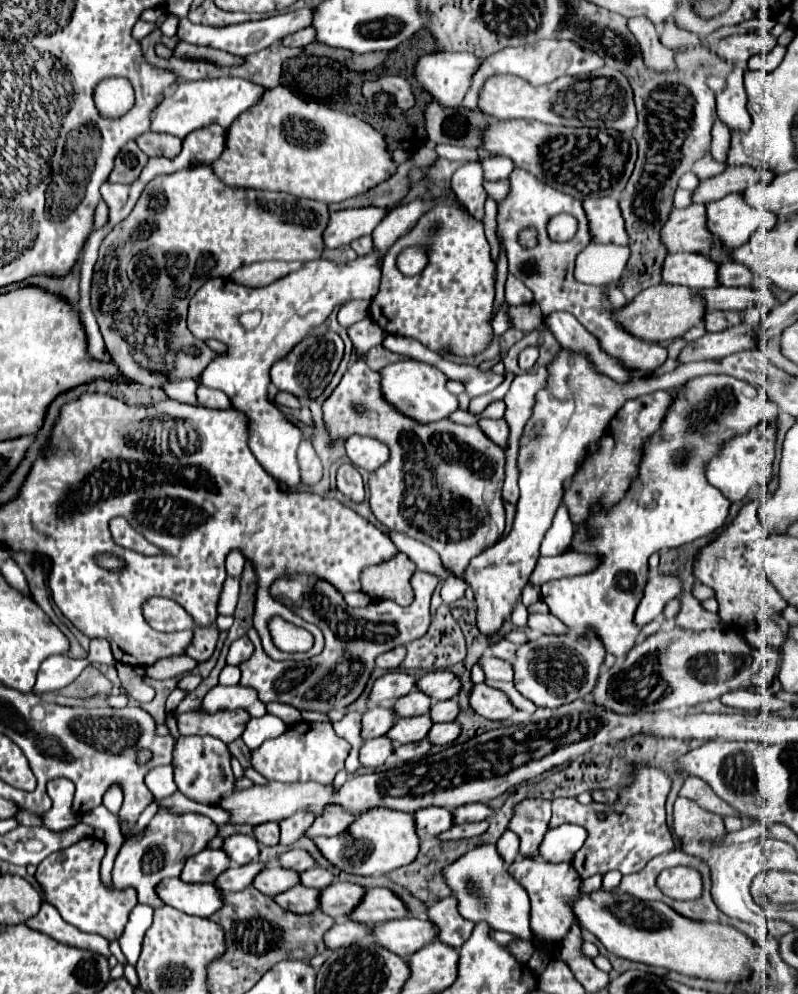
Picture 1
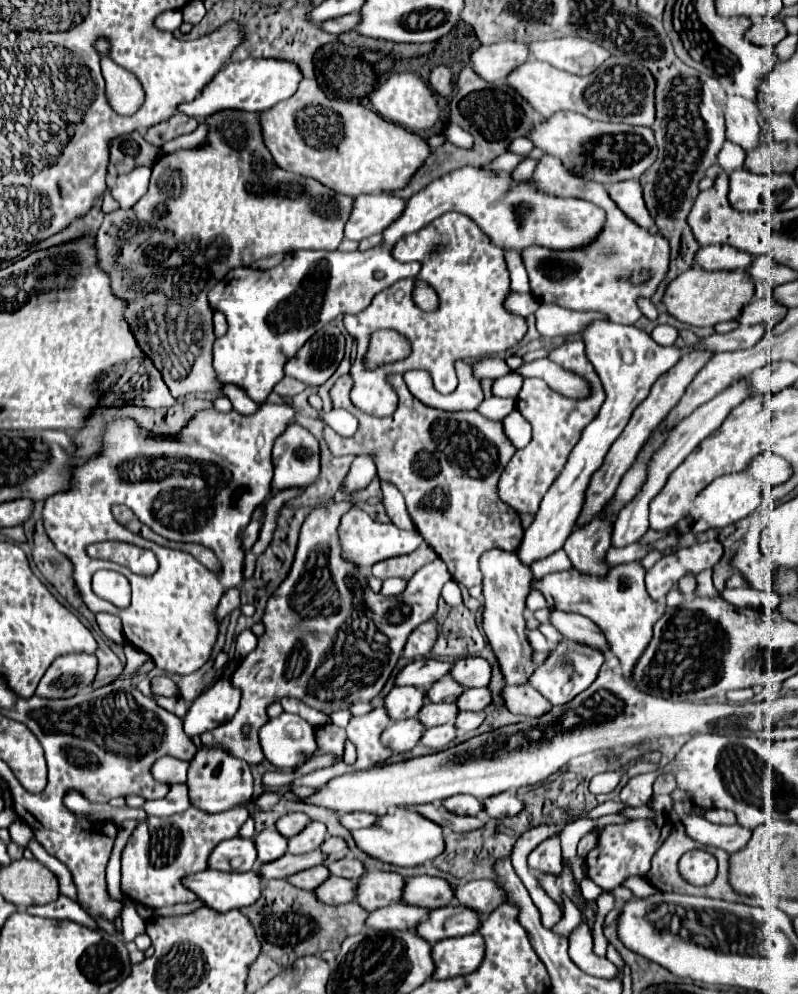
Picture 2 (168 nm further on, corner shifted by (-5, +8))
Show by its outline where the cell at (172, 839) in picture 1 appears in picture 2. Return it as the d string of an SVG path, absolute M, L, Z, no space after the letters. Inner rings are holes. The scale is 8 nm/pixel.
M188 808L182 814L170 818L148 816L136 828L136 842L131 835L121 854L121 890L132 900L150 906L154 910L174 904L194 902L194 894L182 886L182 878L200 870L206 870L206 860L210 850L226 838L234 838L240 826L246 822L248 810L234 808L218 814L208 814L200 808ZM158 830L178 830L178 832L158 832Z

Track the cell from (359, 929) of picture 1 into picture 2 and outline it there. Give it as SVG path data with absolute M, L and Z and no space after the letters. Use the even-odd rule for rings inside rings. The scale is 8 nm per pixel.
M396 902L370 912L366 918L366 926L376 930L404 930L414 928L422 918L426 918L426 914L428 910Z

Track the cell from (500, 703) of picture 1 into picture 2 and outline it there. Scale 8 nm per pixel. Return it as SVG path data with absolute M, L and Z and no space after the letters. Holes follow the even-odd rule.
M530 684L504 686L502 688L502 700L512 714L524 714L530 718L536 718L538 714L546 714L546 710L550 710L550 706L552 706Z

